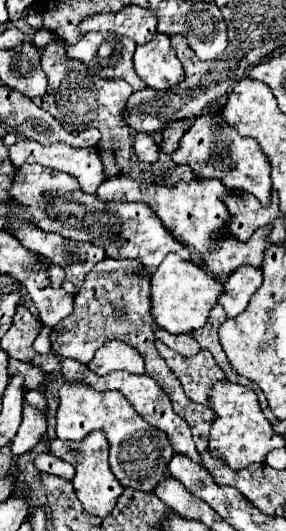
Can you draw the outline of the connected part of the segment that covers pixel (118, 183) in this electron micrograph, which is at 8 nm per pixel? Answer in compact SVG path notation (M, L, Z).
M114 177L114 179L106 179L98 187L98 191L102 191L102 201L106 203L110 201L146 203L170 233L174 233L184 245L190 245L196 253L202 255L202 263L206 271L212 273L214 277L228 275L242 265L262 267L264 251L266 247L270 247L270 241L268 241L270 229L266 225L256 229L248 241L238 241L238 237L226 231L226 223L230 221L232 215L226 209L224 201L220 199L220 195L226 193L226 187L222 187L222 181L218 179L180 183L176 187L164 187L164 185L140 187L132 177Z

